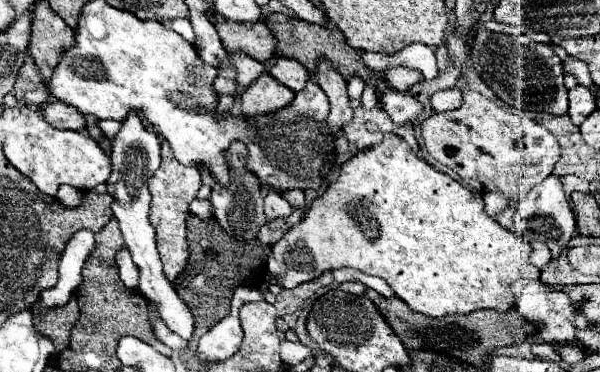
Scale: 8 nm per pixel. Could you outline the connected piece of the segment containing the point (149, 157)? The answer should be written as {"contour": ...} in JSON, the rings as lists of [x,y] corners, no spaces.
{"contour":[[[137,113],[129,115],[123,121],[123,127],[119,129],[119,133],[115,137],[111,161],[113,161],[113,171],[111,171],[111,177],[107,179],[107,193],[113,197],[113,205],[111,205],[113,215],[117,217],[119,225],[121,225],[125,245],[129,247],[129,251],[133,255],[133,263],[139,269],[139,291],[143,297],[151,299],[157,305],[163,323],[173,333],[177,333],[179,337],[189,341],[193,337],[193,329],[195,329],[193,315],[191,315],[189,307],[179,299],[173,285],[163,275],[161,259],[155,249],[155,231],[149,223],[151,193],[147,189],[147,181],[155,173],[155,169],[159,167],[159,161],[161,161],[159,159],[159,137],[155,137],[155,133],[149,133],[143,127]]]}

